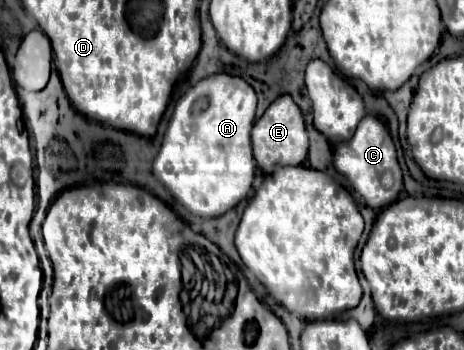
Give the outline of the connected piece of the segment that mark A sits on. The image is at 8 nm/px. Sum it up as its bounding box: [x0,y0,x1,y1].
[154,73,256,217]

